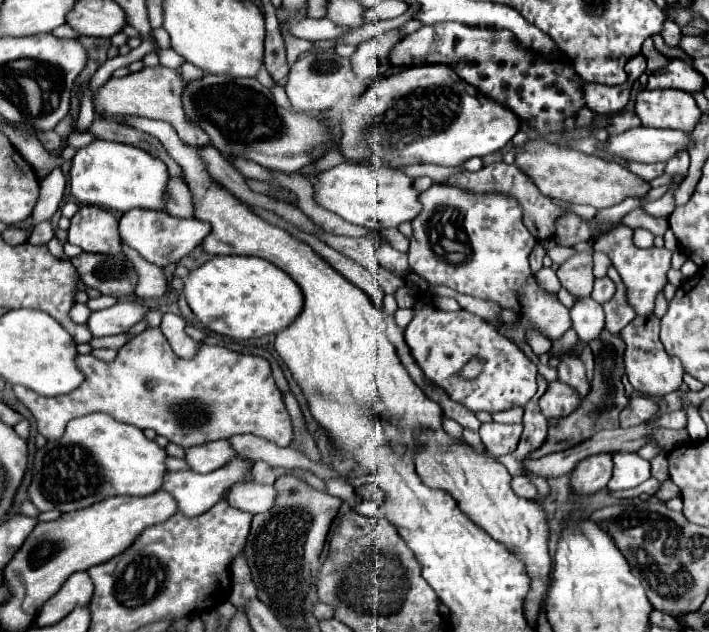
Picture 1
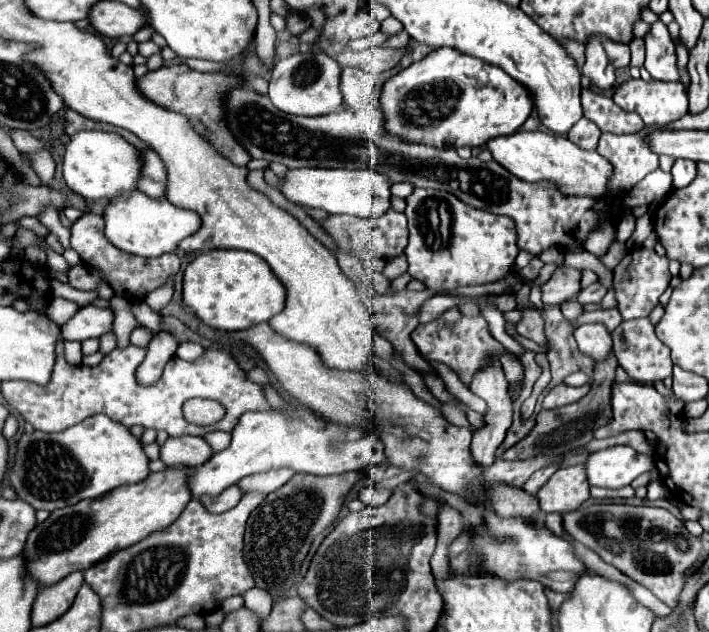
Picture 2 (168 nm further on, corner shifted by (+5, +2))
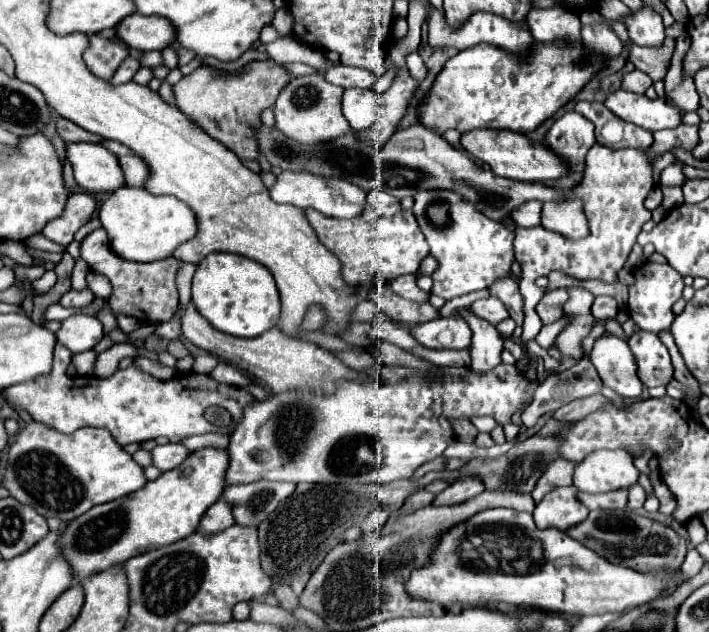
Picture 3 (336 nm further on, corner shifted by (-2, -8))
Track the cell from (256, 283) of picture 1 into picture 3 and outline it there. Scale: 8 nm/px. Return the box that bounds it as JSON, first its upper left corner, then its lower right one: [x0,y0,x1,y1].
[192,252,280,338]

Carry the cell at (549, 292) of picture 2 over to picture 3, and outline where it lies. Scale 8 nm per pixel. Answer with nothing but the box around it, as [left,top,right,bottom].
[536,288,568,324]

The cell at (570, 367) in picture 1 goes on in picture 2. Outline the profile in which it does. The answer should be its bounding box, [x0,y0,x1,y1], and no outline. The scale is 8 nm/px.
[515,306,549,348]

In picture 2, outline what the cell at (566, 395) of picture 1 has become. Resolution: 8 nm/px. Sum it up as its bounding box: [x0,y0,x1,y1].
[543,384,591,408]

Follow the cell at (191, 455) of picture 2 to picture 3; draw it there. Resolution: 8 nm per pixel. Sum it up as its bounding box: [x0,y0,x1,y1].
[152,444,190,472]

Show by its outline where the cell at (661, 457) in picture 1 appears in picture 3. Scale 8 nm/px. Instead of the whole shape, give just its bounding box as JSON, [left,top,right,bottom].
[628,484,646,510]

